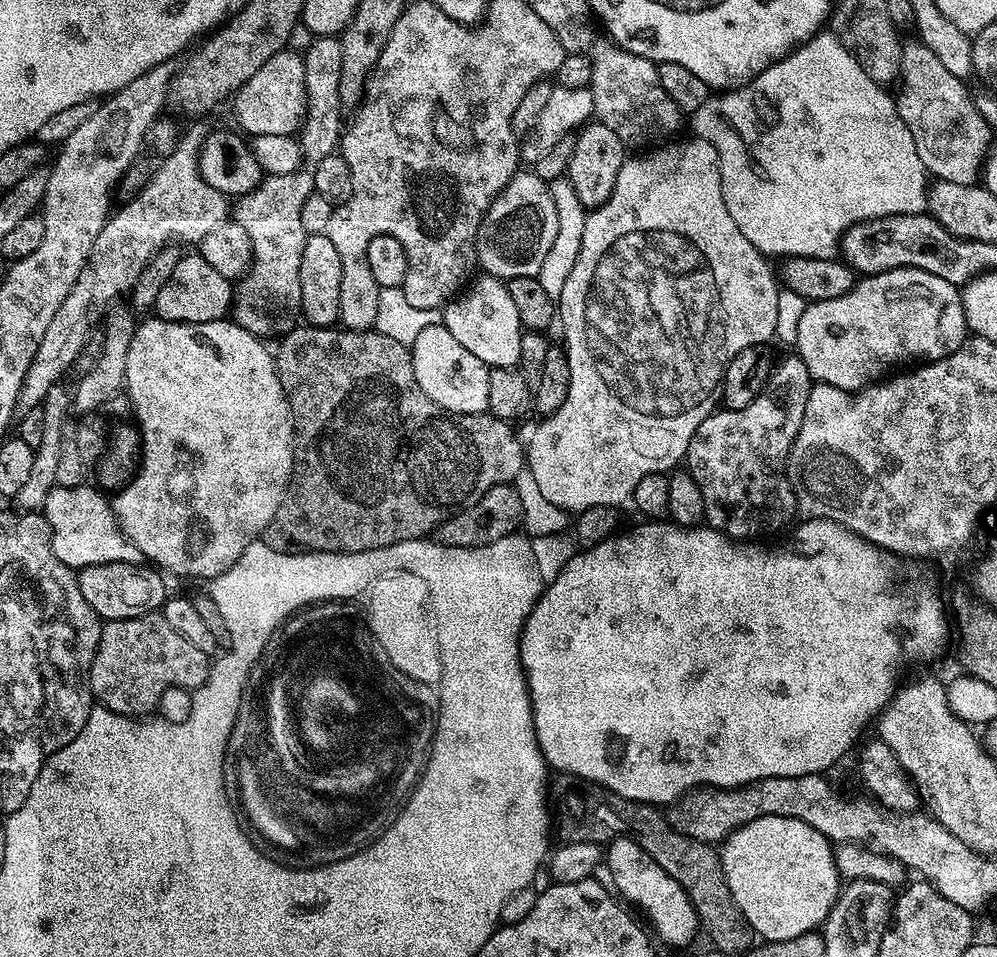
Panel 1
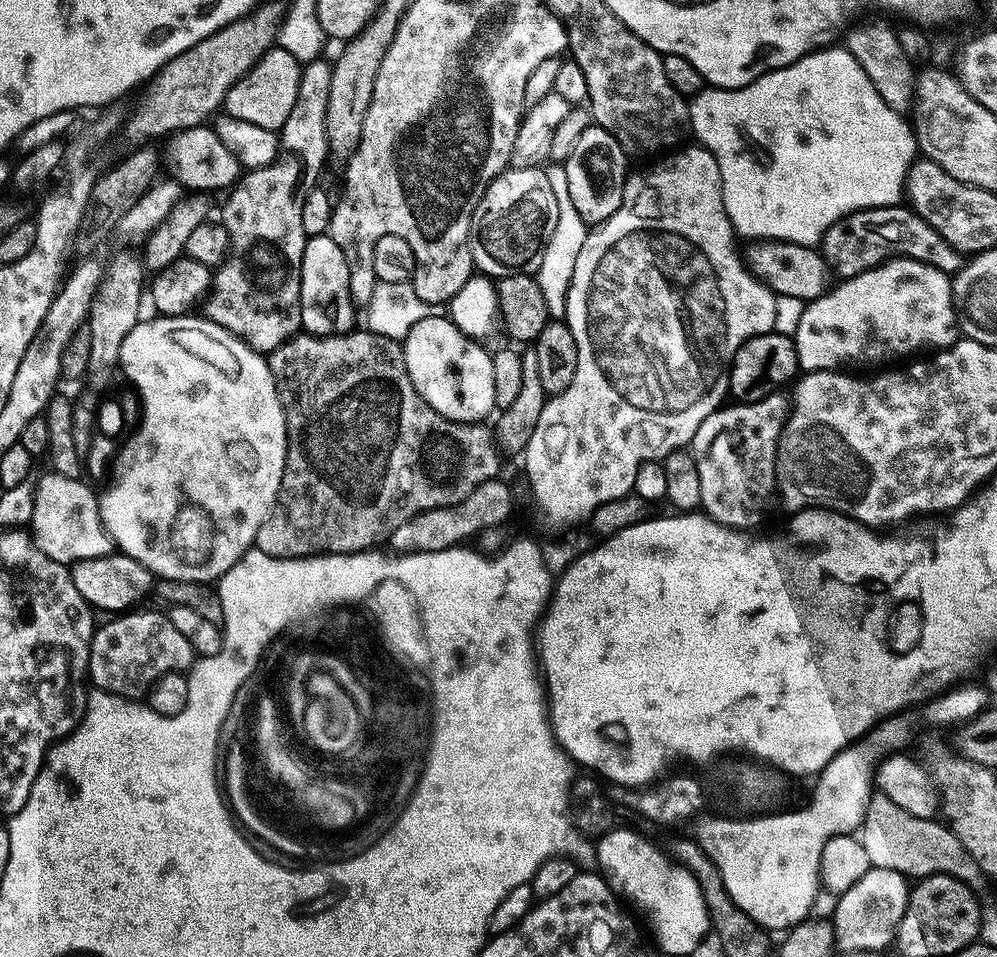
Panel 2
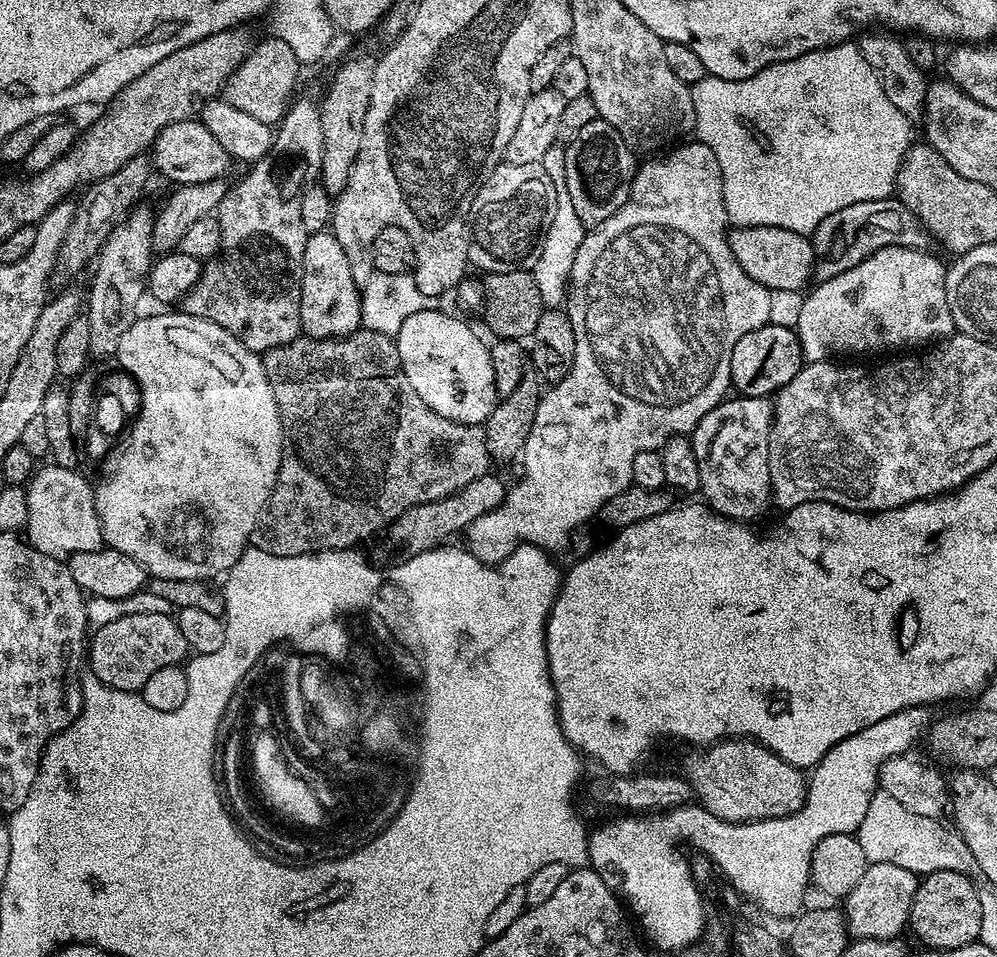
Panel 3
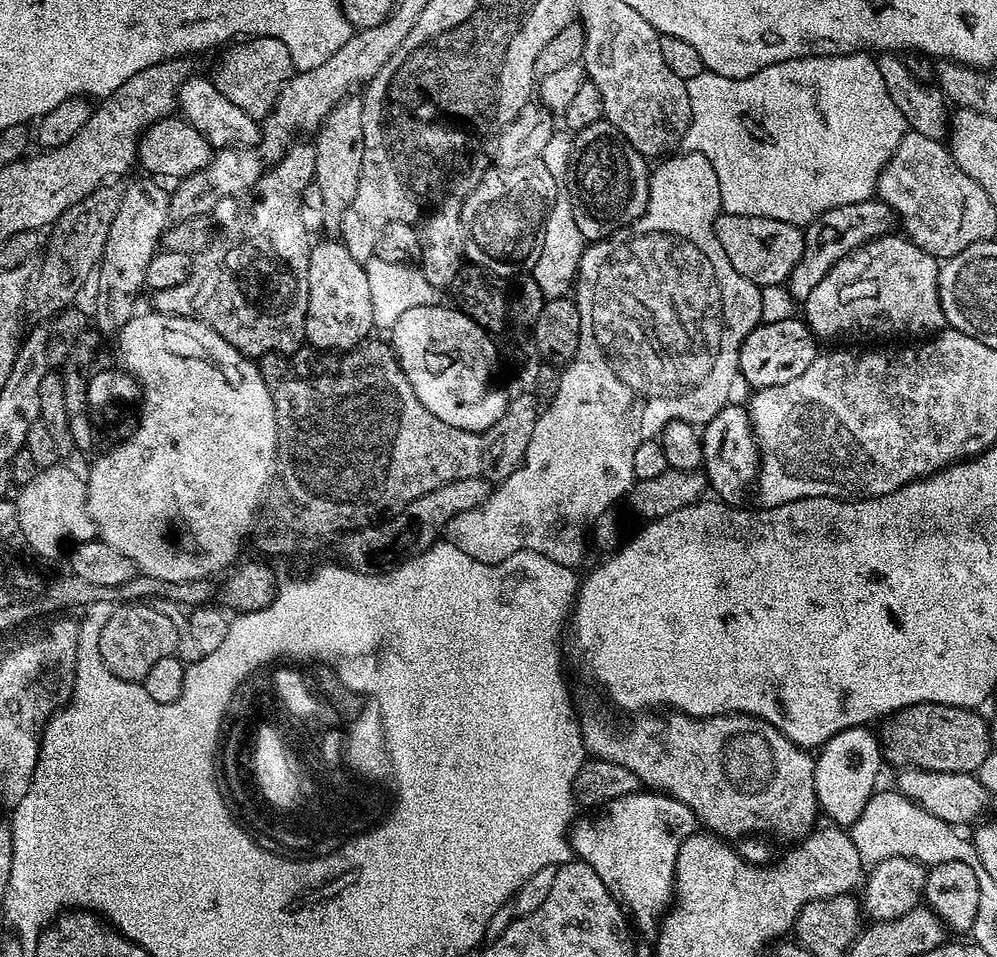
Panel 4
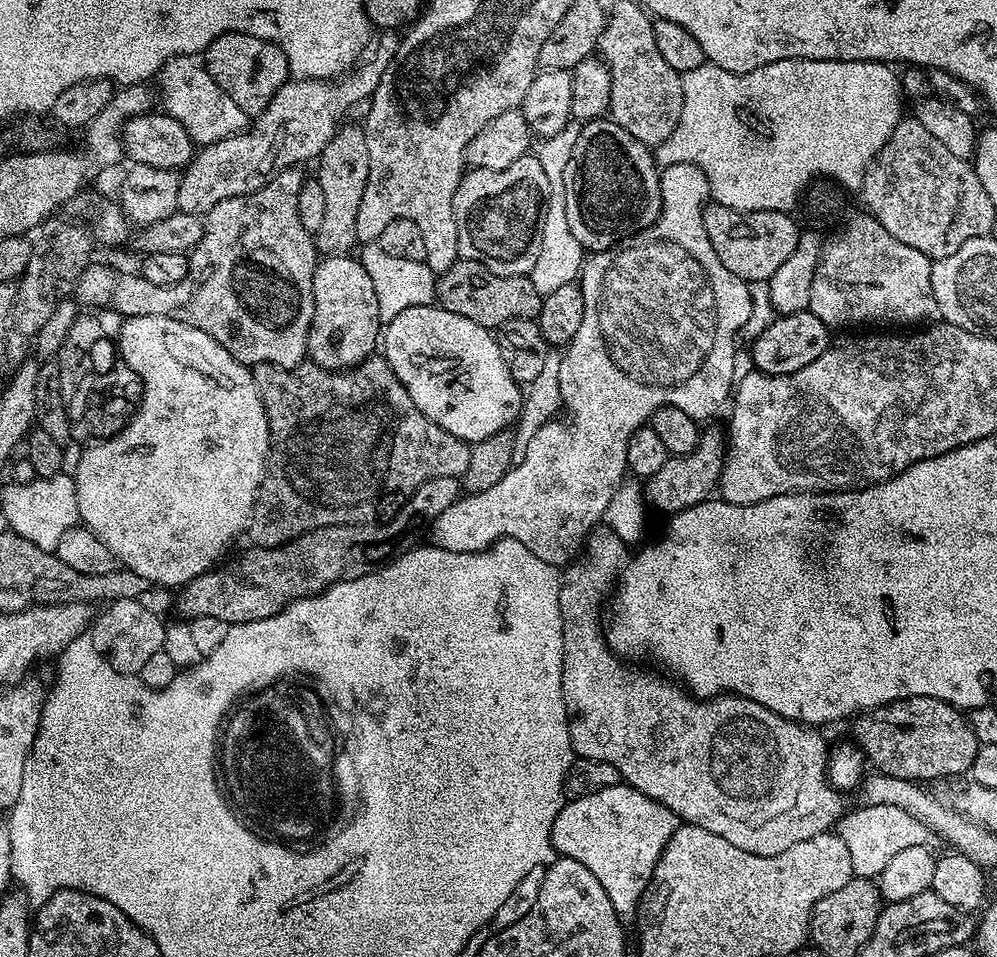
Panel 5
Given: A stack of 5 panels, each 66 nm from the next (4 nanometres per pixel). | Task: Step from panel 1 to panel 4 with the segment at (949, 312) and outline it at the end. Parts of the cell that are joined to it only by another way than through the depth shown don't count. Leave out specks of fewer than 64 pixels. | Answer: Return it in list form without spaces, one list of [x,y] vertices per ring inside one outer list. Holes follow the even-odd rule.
[[[887,234],[869,240],[863,247],[844,256],[810,296],[802,301],[803,319],[812,327],[817,338],[824,336],[877,336],[888,340],[891,336],[912,336],[908,338],[928,338],[937,332],[945,331],[944,311],[938,294],[940,264],[936,257],[926,254],[918,245],[903,235]]]

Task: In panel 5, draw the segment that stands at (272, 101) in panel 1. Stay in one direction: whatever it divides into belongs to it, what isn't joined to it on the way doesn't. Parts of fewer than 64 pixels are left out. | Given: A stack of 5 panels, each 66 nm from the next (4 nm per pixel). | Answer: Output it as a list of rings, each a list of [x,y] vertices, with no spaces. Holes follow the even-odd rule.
[[[221,32],[216,35],[214,42],[210,42],[210,46],[204,49],[202,63],[210,78],[214,78],[214,82],[218,82],[218,86],[222,86],[222,90],[226,90],[230,98],[234,98],[234,106],[238,106],[238,110],[242,110],[250,118],[266,110],[266,106],[270,106],[270,98],[290,79],[286,54],[280,45],[245,32]]]

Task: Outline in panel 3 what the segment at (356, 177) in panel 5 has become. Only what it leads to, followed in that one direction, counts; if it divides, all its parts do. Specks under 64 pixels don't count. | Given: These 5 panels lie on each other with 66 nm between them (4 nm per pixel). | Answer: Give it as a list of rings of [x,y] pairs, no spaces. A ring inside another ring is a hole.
[[[356,56],[348,60],[332,78],[324,100],[319,101],[322,122],[322,166],[319,183],[329,196],[335,198],[348,186],[348,179],[356,161],[358,150],[362,150],[362,130],[366,122],[366,110],[370,106],[370,90],[374,86],[376,60],[368,56]]]

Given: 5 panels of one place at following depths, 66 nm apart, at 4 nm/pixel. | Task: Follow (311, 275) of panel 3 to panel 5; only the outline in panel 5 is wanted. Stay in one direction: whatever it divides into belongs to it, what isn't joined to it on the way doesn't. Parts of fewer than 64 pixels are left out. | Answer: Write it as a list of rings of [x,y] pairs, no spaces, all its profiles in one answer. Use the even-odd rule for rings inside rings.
[[[355,255],[324,256],[314,270],[314,318],[308,331],[307,359],[330,372],[342,372],[377,351],[382,336],[374,282]]]

